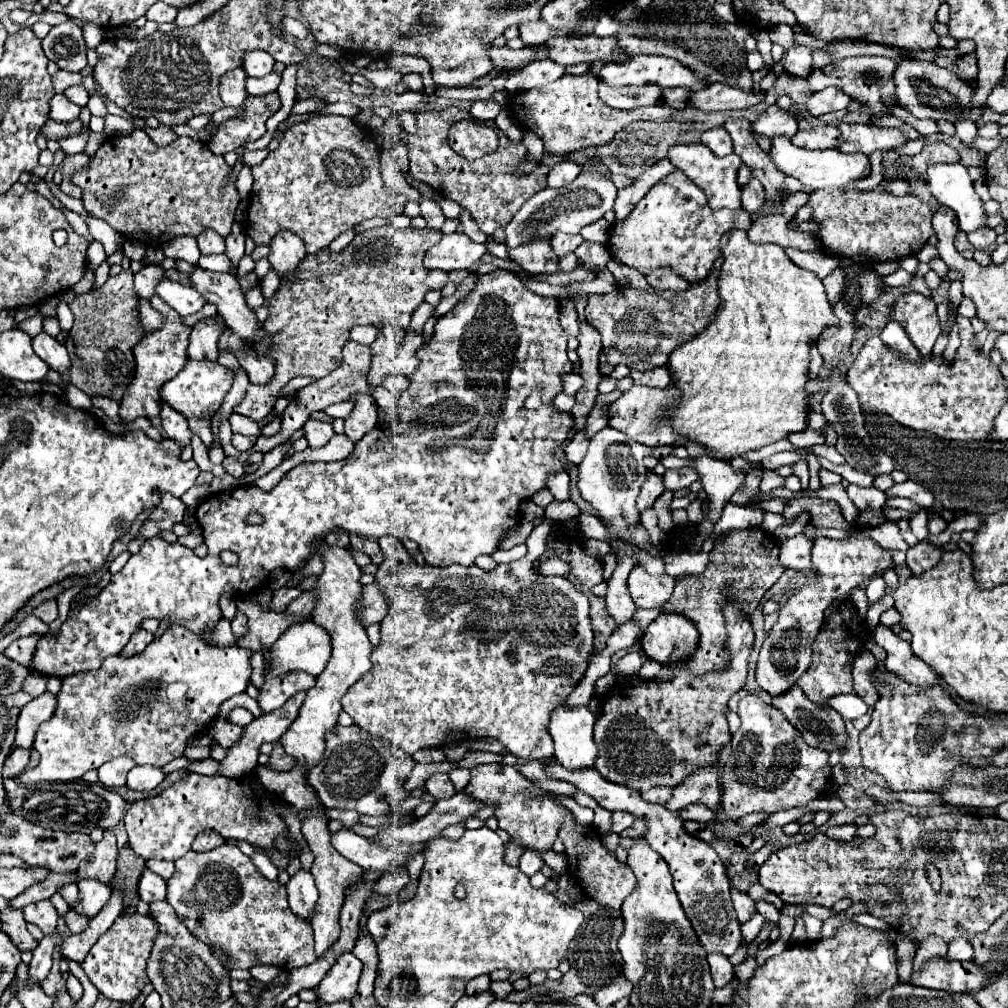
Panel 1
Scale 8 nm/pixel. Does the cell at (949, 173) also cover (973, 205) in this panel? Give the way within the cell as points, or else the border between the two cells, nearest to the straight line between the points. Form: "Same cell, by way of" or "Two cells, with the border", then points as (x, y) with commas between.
Same cell, by way of (958, 188)

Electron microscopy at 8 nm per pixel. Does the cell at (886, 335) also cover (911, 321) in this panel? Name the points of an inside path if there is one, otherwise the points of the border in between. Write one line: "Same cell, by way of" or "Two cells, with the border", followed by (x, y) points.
Two cells, with the border (890, 318), (894, 318), (903, 326), (907, 336), (917, 347), (919, 356)

